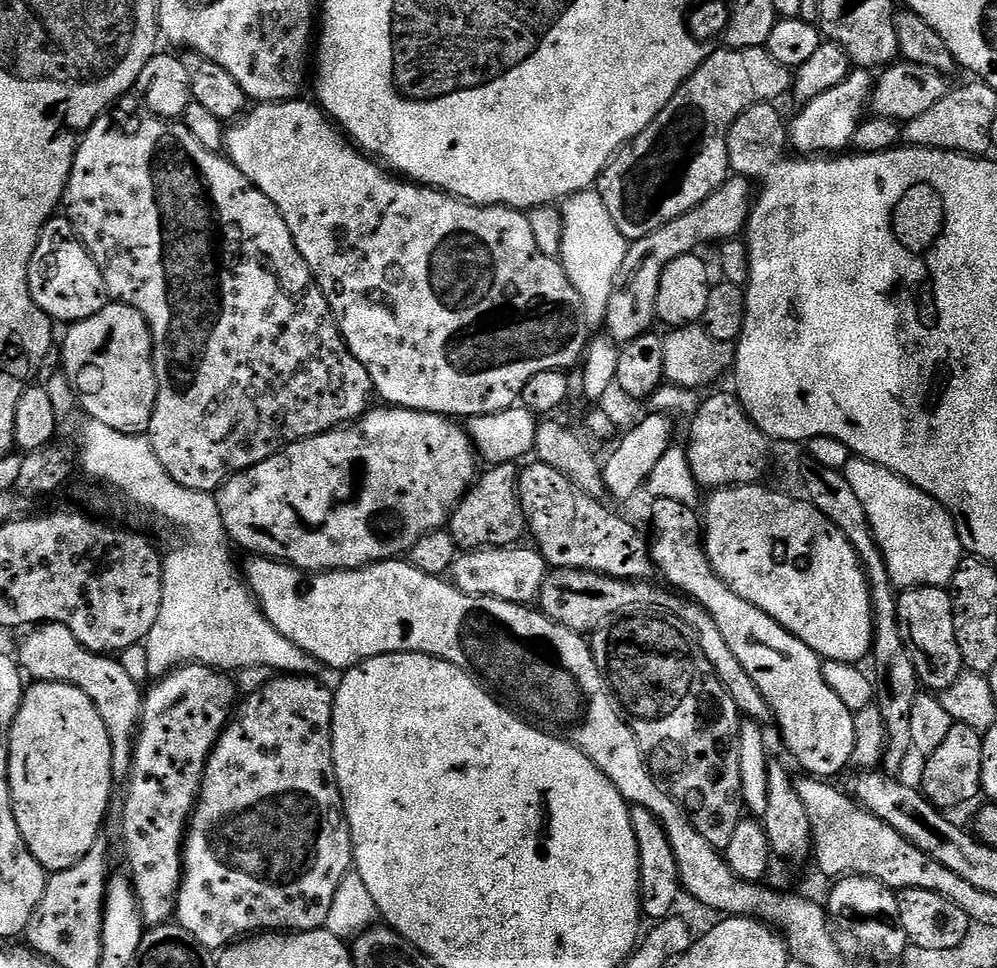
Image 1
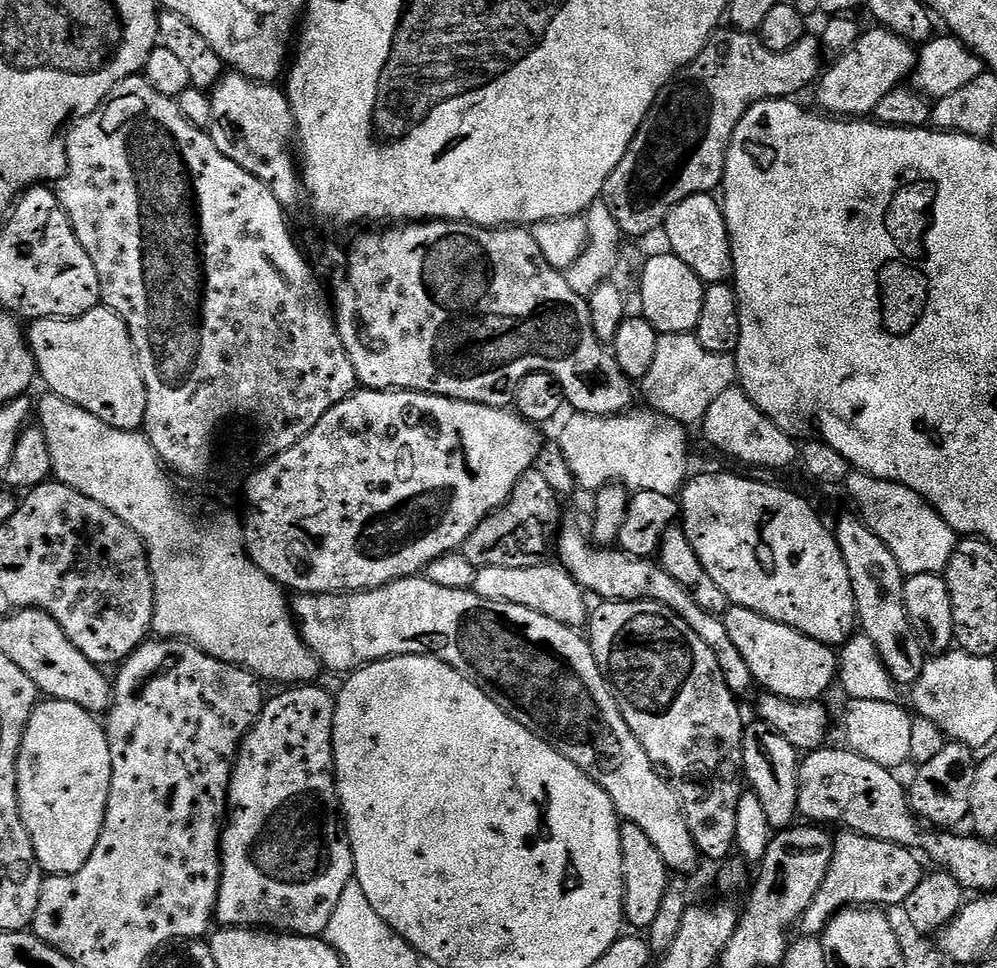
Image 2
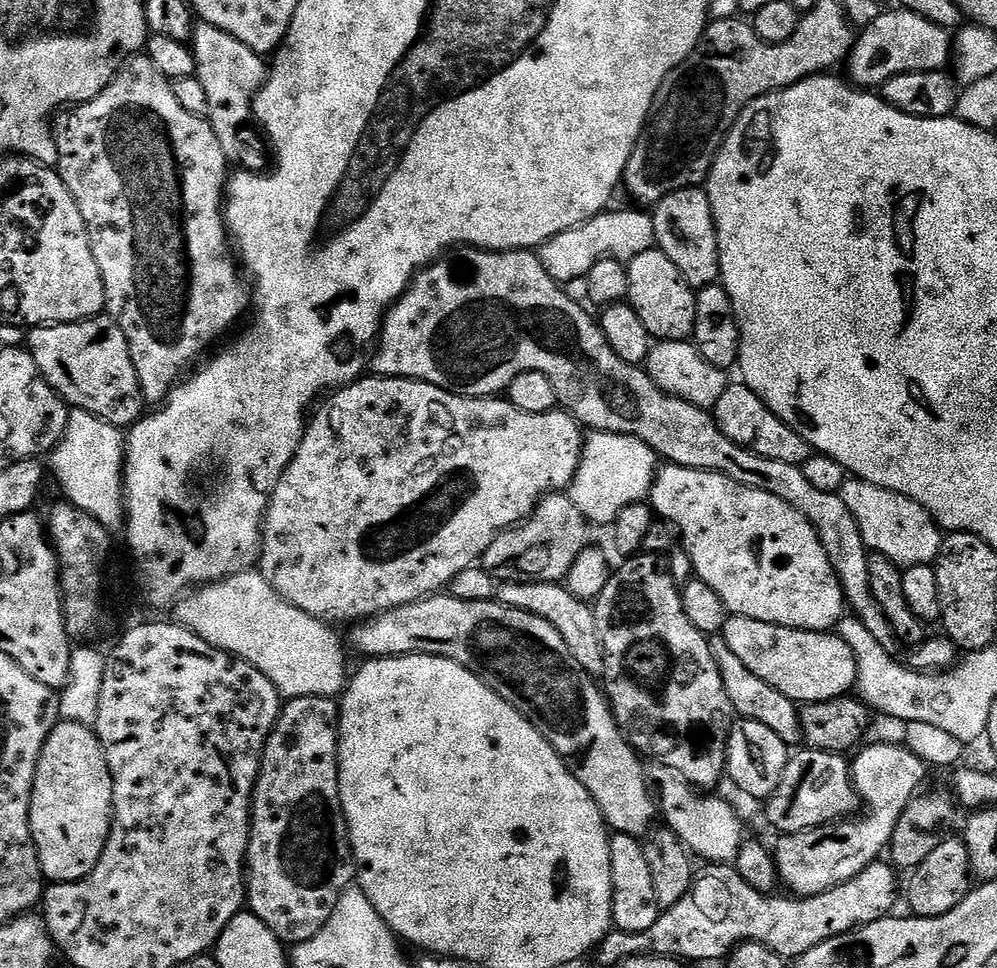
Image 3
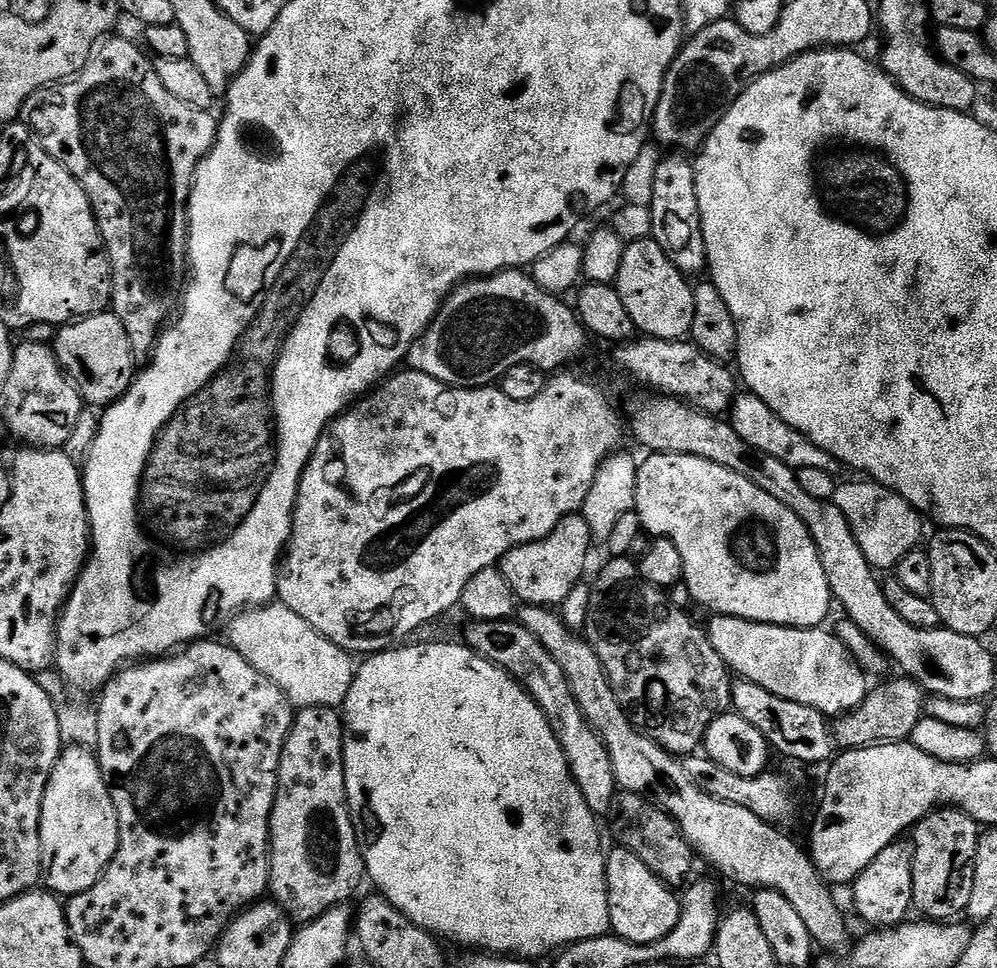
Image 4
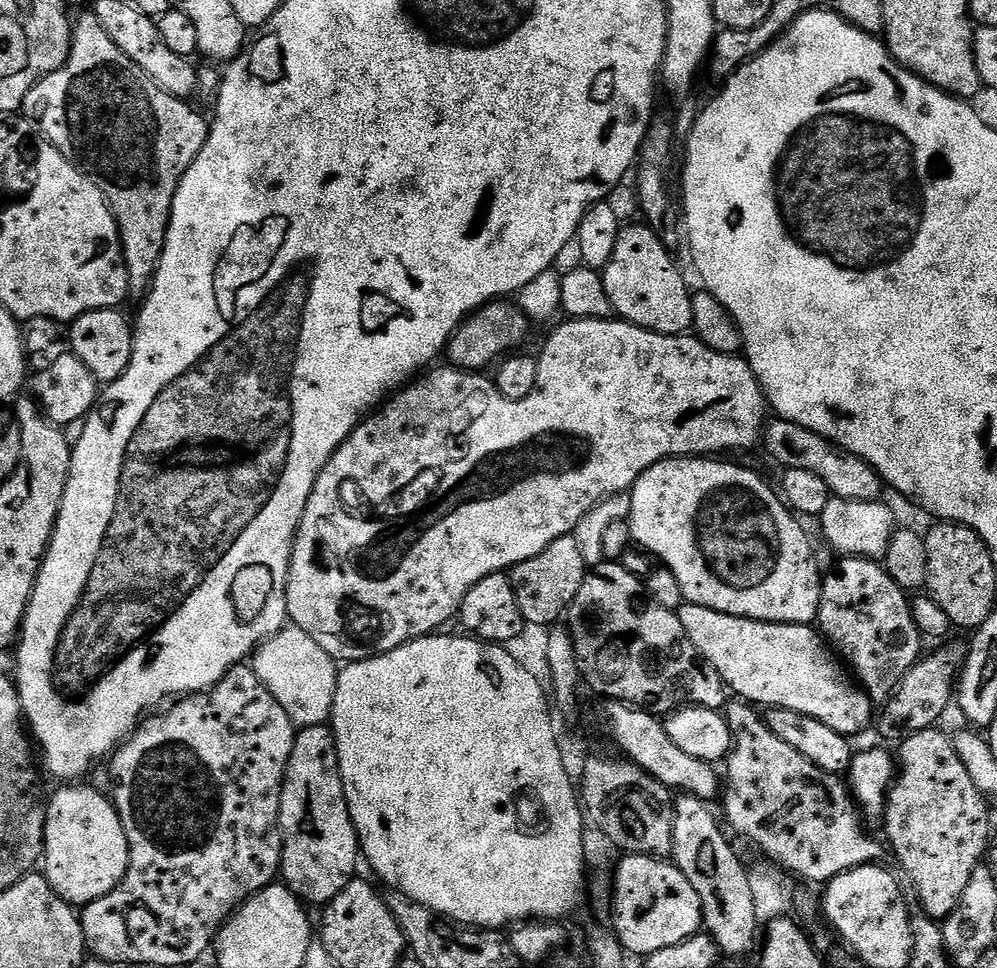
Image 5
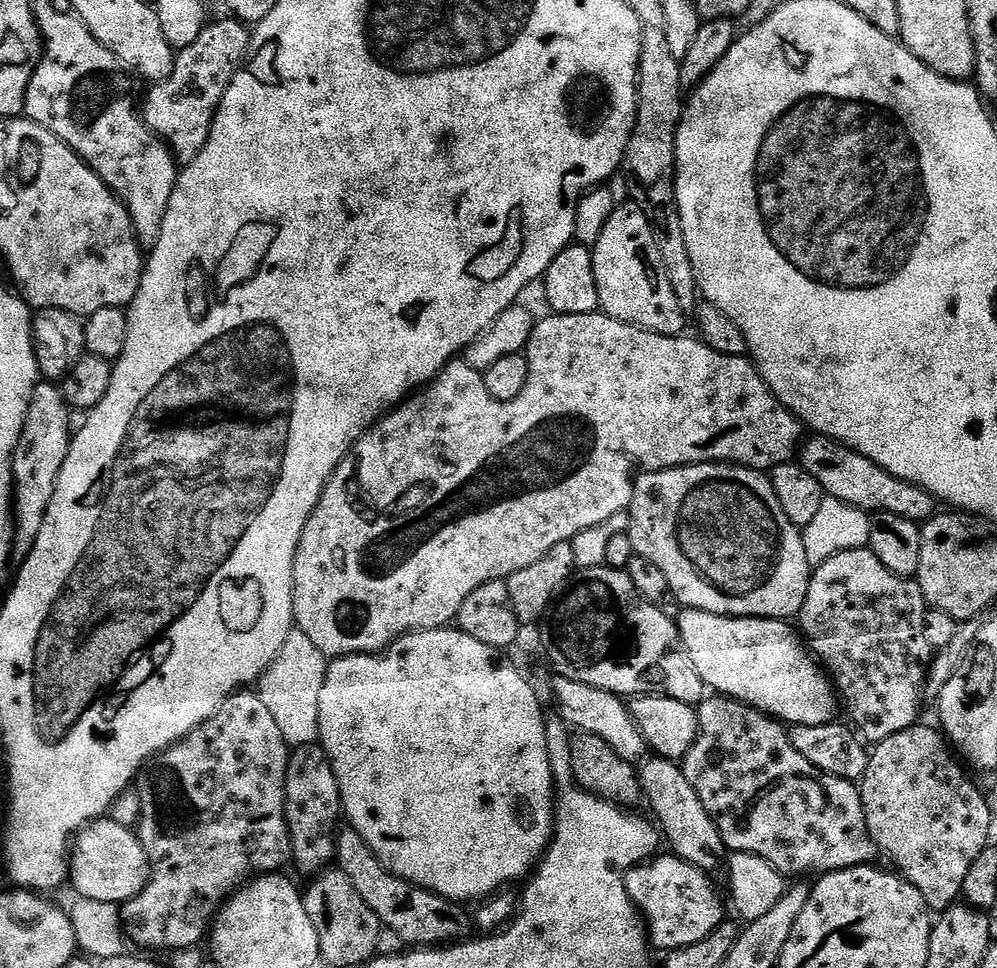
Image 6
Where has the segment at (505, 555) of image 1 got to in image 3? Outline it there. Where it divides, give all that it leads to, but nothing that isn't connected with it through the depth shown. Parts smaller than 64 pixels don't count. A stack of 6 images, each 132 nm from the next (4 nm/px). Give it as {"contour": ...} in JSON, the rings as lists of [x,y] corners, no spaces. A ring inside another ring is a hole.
{"contour":[[[510,580],[497,587],[495,599],[511,608],[526,610],[530,614],[538,614],[538,618],[546,618],[546,622],[550,622],[550,626],[554,626],[554,630],[562,634],[562,642],[568,647],[568,652],[574,654],[578,666],[582,666],[584,672],[589,672],[594,678],[603,673],[604,651],[598,634],[596,613],[585,601],[574,598],[574,594],[570,594],[563,583]]]}

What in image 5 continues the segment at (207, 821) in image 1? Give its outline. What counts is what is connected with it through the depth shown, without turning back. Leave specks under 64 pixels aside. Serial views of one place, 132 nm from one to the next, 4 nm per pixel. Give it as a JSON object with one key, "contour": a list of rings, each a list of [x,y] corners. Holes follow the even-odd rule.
{"contour":[[[328,724],[297,731],[284,775],[280,829],[284,843],[280,863],[283,883],[305,905],[328,905],[357,875],[356,859],[362,856],[342,786],[336,739]]]}

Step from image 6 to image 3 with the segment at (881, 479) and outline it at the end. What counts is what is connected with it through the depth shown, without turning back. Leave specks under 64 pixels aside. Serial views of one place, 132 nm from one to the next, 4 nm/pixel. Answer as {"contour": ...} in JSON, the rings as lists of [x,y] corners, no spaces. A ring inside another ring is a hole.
{"contour":[[[743,382],[729,383],[722,398],[717,400],[714,415],[716,424],[722,430],[722,434],[730,438],[730,442],[749,448],[762,458],[774,458],[778,462],[799,466],[814,454],[814,449],[808,445],[806,438],[790,430],[790,426],[786,426],[782,418],[775,416],[762,402],[762,398],[758,398],[758,394],[754,394],[754,390],[750,390]]]}

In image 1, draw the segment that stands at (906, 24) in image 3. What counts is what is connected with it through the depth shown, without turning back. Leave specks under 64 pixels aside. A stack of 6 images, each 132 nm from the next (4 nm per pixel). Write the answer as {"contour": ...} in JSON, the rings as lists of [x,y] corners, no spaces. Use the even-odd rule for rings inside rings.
{"contour":[[[853,70],[846,79],[838,82],[826,94],[818,94],[810,103],[799,109],[793,120],[787,125],[793,153],[804,158],[816,158],[821,154],[840,154],[851,145],[854,130],[858,130],[860,121],[865,119],[866,109],[874,87],[874,76],[868,70]],[[865,108],[865,112],[864,112]]]}

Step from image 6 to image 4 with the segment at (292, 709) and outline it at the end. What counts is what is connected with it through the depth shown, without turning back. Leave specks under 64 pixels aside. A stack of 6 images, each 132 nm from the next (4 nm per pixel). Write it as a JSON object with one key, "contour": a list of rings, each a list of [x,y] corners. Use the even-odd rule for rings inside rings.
{"contour":[[[273,602],[262,608],[245,610],[235,617],[228,628],[227,643],[231,644],[254,670],[266,674],[278,690],[284,692],[289,704],[301,708],[334,708],[343,705],[354,675],[353,657],[330,642],[306,618],[298,618],[294,610]]]}

